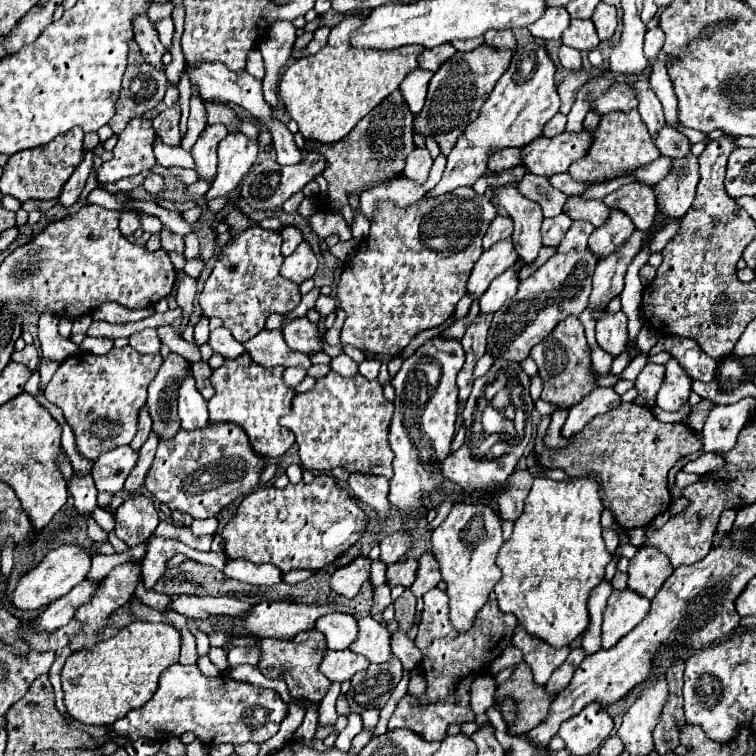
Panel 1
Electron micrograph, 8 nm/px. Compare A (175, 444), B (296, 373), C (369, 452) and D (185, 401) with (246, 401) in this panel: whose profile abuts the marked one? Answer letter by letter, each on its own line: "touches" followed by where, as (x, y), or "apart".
A: touches (244, 432)
B: touches (284, 381)
C: touches (286, 414)
D: touches (207, 412)

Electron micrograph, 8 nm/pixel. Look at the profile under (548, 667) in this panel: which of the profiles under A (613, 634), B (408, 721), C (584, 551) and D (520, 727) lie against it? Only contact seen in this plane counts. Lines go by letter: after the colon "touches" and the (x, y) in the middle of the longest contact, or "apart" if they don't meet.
A: apart
B: touches (513, 635)
C: touches (540, 638)
D: touches (532, 674)

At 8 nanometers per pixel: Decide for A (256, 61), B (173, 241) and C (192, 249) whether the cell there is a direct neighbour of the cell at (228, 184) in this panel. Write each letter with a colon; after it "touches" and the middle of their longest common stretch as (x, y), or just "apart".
A: apart
B: apart
C: apart

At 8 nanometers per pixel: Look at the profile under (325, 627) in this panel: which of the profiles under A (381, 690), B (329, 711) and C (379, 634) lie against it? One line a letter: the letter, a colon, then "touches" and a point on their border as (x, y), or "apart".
A: apart
B: apart
C: touches (357, 633)

